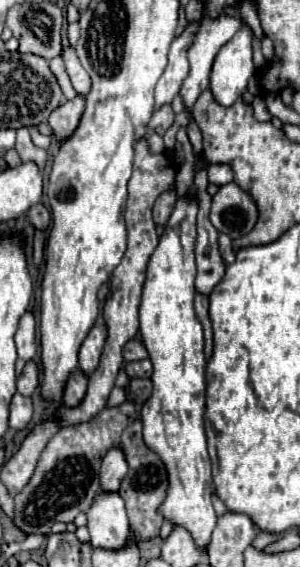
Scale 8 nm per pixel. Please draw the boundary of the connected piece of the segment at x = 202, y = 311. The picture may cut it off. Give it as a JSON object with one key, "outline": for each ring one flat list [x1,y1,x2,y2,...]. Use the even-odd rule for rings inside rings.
{"outline":[[196,294,194,308,196,308,196,316,198,316,198,320,202,322,202,328,204,328,204,356,210,360,214,346,212,346,212,320,208,316,208,298]]}

